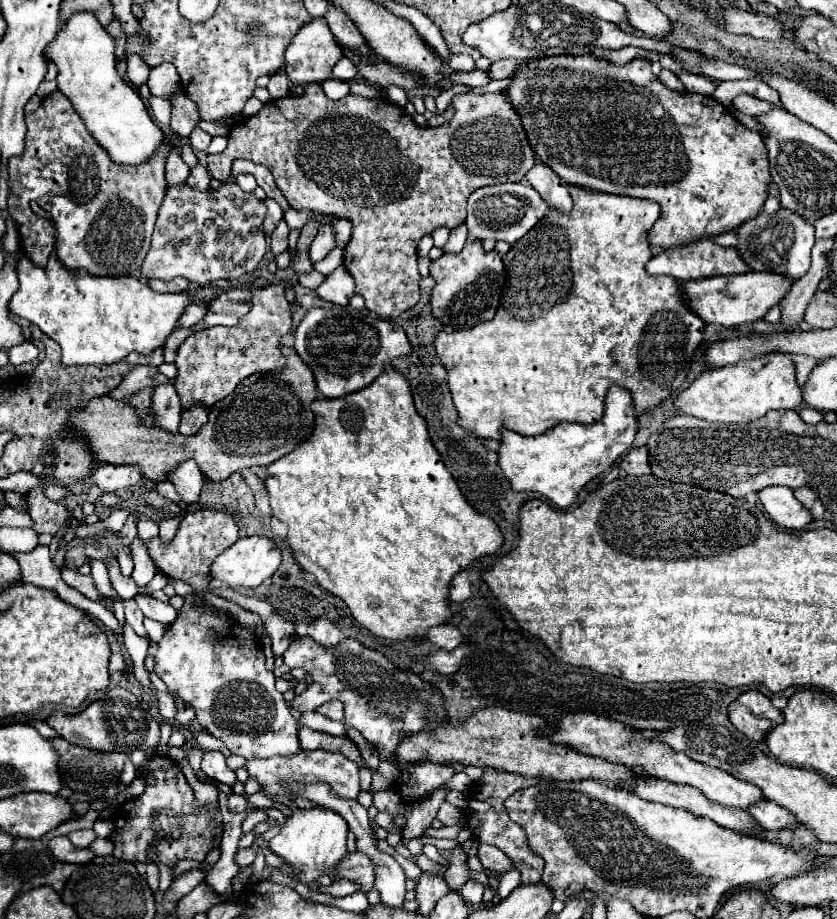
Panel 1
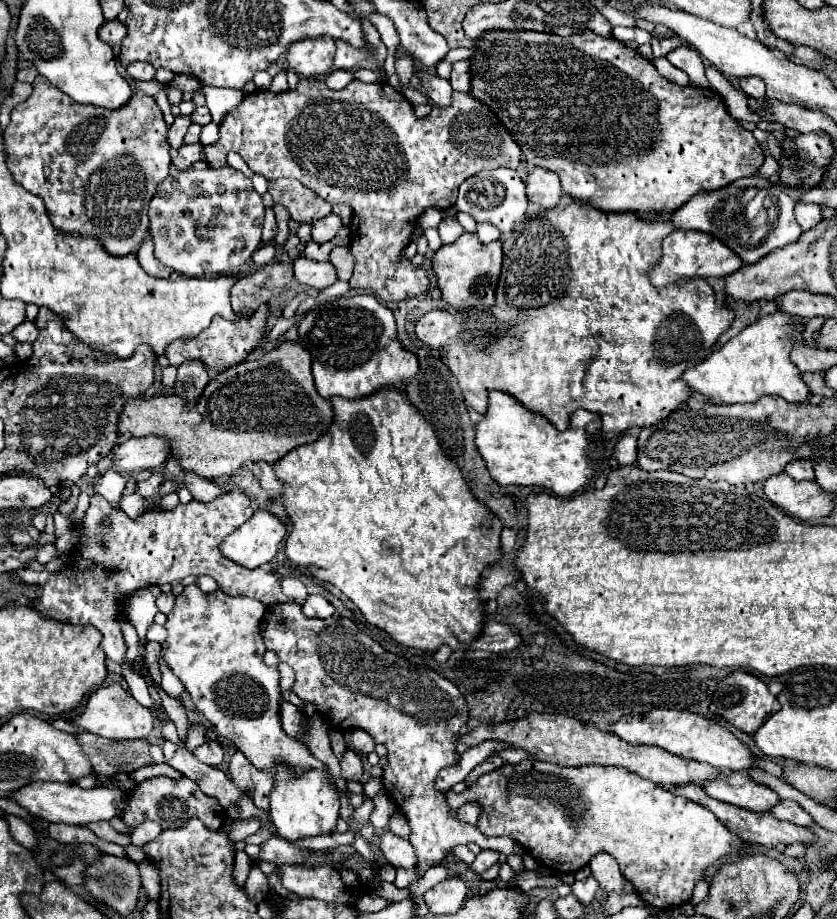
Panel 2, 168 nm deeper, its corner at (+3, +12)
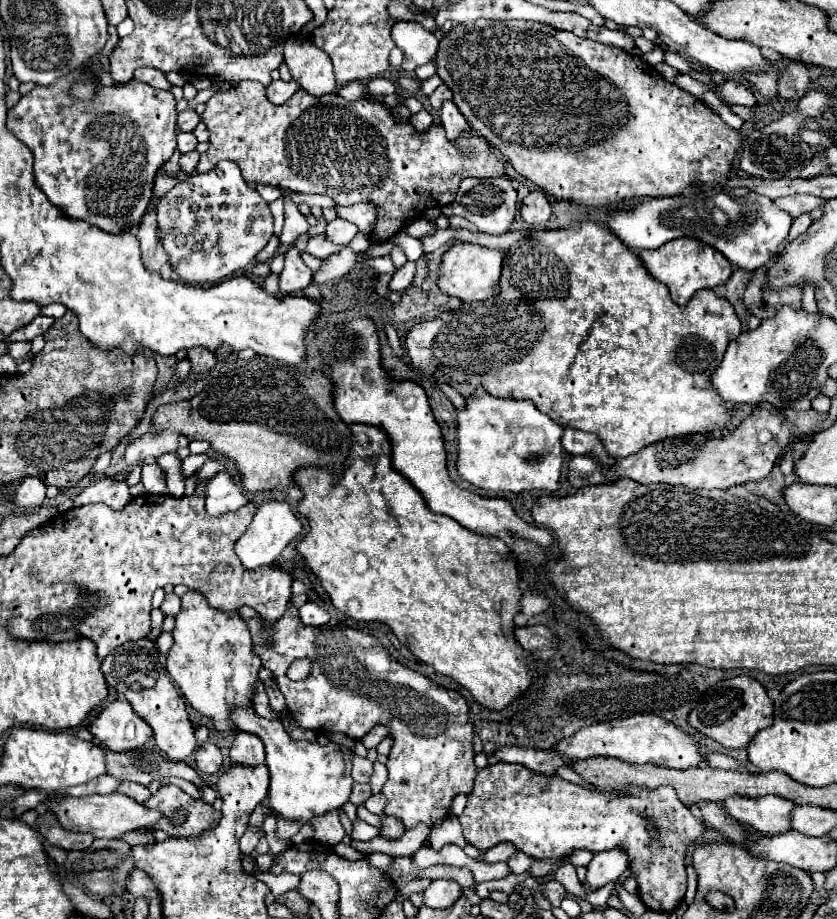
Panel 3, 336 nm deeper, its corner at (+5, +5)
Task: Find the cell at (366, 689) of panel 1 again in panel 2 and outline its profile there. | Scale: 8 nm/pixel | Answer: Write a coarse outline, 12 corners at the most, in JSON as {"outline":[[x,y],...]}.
{"outline":[[266,608],[292,692],[386,746],[384,790],[424,876],[458,844],[514,840],[452,818],[436,774],[468,708],[450,680],[350,618]]}

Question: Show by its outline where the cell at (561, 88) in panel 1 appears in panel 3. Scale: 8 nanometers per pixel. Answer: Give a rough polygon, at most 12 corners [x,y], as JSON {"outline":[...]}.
{"outline":[[534,21],[432,59],[522,177],[610,205],[740,147],[642,57]]}

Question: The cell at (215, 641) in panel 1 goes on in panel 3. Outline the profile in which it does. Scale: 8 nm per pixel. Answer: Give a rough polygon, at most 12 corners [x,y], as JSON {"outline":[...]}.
{"outline":[[188,591],[166,671],[188,703],[236,733],[260,657],[236,611]]}

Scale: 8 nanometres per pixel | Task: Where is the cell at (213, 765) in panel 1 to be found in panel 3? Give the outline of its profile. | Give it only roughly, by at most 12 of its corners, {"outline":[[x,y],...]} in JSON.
{"outline":[[210,741],[196,749],[196,769],[206,775],[224,765],[222,751]]}

